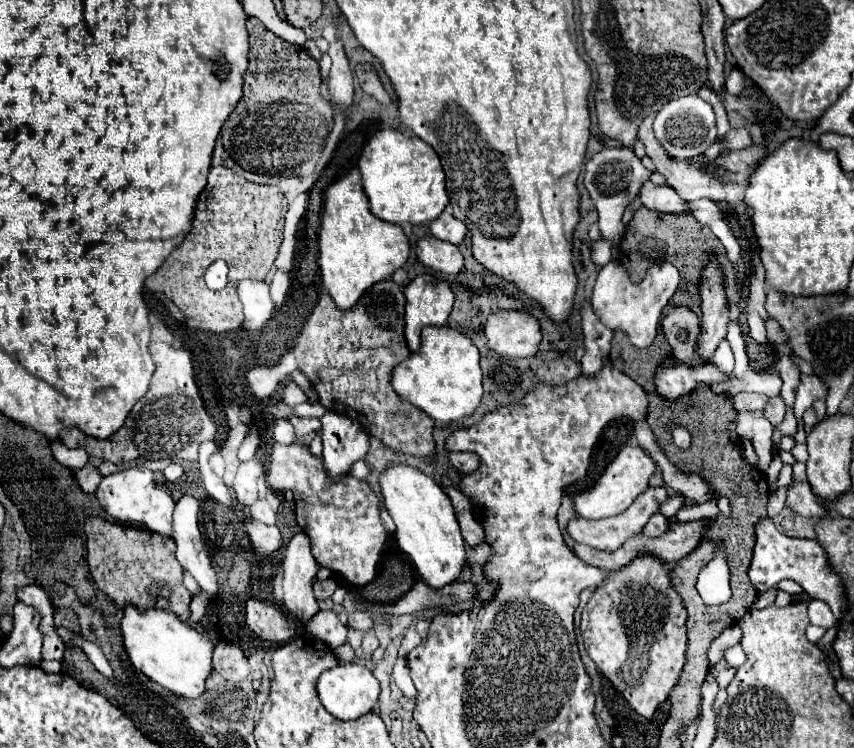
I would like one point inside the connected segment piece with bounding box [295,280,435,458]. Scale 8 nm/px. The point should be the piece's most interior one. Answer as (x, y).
(348, 355)

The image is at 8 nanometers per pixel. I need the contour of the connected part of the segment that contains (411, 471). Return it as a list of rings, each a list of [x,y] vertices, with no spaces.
[[[391,462],[383,472],[377,474],[377,482],[385,510],[397,526],[397,544],[405,554],[409,554],[421,578],[433,588],[443,588],[445,584],[455,582],[465,566],[465,546],[451,500],[441,486],[405,462]]]

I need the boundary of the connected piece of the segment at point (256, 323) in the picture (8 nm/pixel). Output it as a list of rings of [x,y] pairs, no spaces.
[[[253,280],[239,282],[239,300],[243,304],[243,314],[245,314],[243,328],[249,332],[261,330],[263,324],[273,314],[273,302],[269,298],[269,284],[253,282]]]

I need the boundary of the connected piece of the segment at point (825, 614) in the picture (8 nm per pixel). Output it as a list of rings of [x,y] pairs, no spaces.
[[[809,600],[809,620],[815,626],[823,626],[823,628],[831,628],[835,624],[835,618],[829,610],[829,606],[821,600]]]

